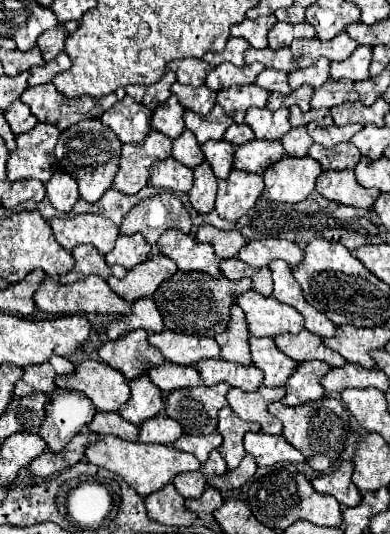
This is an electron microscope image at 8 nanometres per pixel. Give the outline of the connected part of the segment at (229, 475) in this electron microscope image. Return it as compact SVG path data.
M245 455L243 463L233 469L233 471L227 471L225 475L219 475L219 477L211 477L211 481L207 481L211 487L219 489L219 491L229 491L229 489L237 489L241 487L243 483L247 483L257 471L257 463L255 463L255 457L251 455Z

